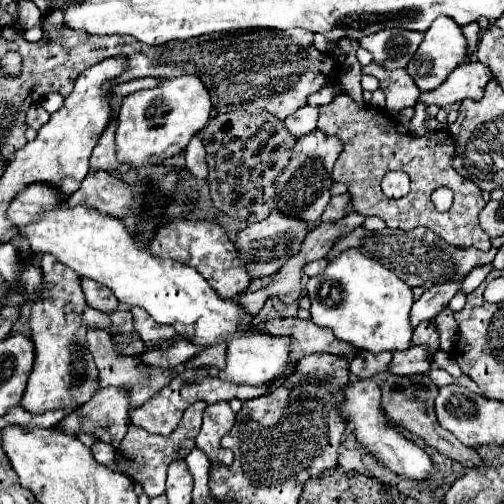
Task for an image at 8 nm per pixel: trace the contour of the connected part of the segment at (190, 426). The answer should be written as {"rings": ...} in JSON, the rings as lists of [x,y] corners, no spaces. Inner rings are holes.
{"rings":[[[203,400],[189,406],[185,410],[185,418],[181,420],[177,430],[169,438],[157,438],[157,434],[149,434],[147,430],[127,422],[127,434],[121,440],[119,448],[115,450],[115,464],[117,464],[119,472],[125,474],[127,478],[131,478],[135,484],[141,484],[149,498],[161,496],[165,492],[165,476],[167,476],[169,464],[175,460],[187,458],[191,454],[191,450],[195,448],[195,436],[199,434],[205,408],[207,408],[207,404]]]}

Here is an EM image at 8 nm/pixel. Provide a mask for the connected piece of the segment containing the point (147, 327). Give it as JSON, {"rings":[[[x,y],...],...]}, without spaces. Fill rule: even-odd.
{"rings":[[[131,308],[131,314],[133,314],[133,326],[135,326],[135,332],[141,334],[141,338],[145,342],[161,342],[161,340],[171,340],[173,336],[173,330],[169,330],[169,326],[163,326],[163,324],[157,324],[145,310],[141,308]]]}

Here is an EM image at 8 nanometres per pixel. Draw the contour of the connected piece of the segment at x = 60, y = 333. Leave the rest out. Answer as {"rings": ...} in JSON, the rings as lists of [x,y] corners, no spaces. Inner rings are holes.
{"rings":[[[49,254],[43,256],[41,270],[45,274],[45,294],[35,300],[31,310],[31,338],[35,344],[37,364],[33,366],[21,400],[21,406],[31,414],[79,408],[97,390],[97,368],[85,342],[85,324],[79,318],[79,312],[87,304],[81,292],[81,276],[73,274],[67,266],[61,266]]]}

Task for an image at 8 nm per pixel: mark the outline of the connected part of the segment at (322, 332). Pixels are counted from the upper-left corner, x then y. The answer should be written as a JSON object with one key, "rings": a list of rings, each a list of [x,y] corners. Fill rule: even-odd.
{"rings":[[[277,318],[277,320],[265,320],[261,324],[261,330],[273,336],[291,336],[293,346],[289,354],[289,362],[297,364],[299,358],[315,352],[329,352],[329,354],[341,354],[341,356],[355,356],[357,350],[353,346],[345,346],[345,342],[337,340],[331,330],[315,326],[313,320],[301,320],[301,318]]]}

